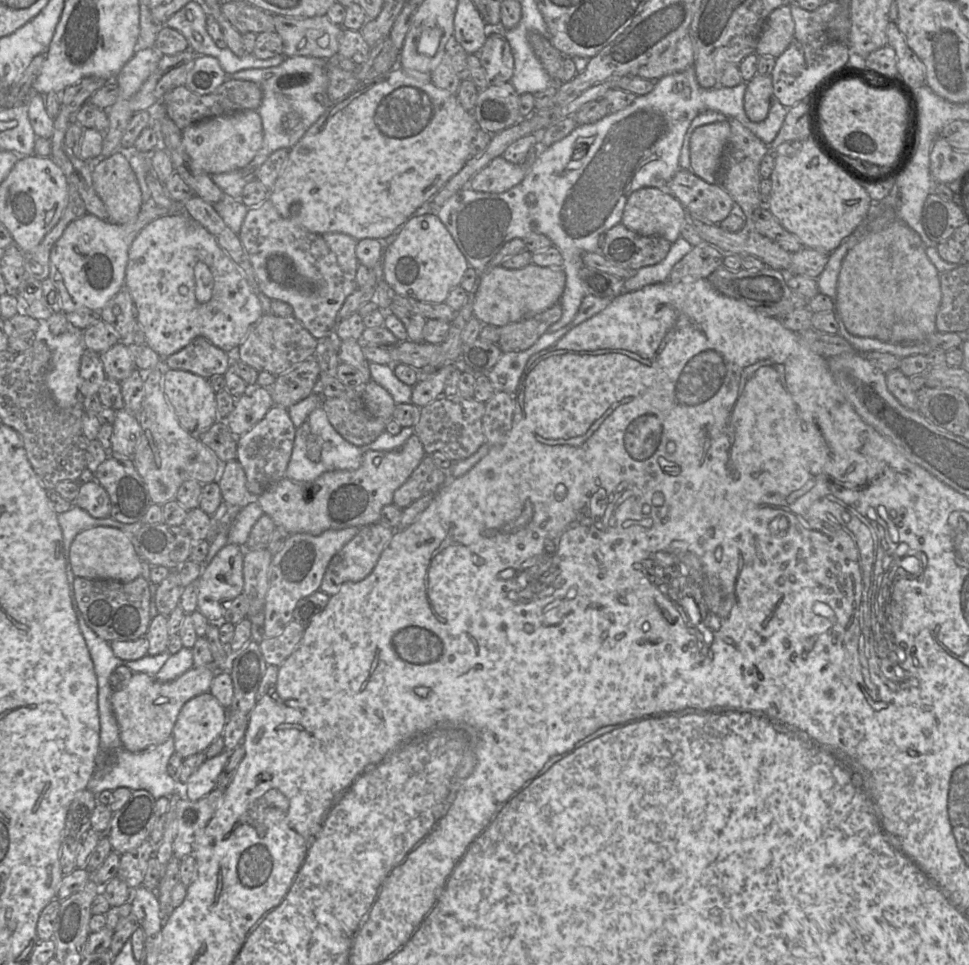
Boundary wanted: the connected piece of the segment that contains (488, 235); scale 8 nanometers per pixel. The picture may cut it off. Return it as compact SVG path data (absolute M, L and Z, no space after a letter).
M694 65L678 73L655 80L654 88L646 95L639 95L626 108L609 113L601 120L577 125L566 137L541 151L532 168L523 180L503 193L477 192L469 186L451 196L437 211L437 216L446 226L457 247L466 258L470 267L480 275L487 270L488 263L502 246L514 238L523 239L528 234L538 233L547 236L563 257L562 269L566 274L566 284L560 298L562 317L548 329L554 333L568 325L579 311L586 296L585 288L579 277L584 266L582 256L586 252L600 250L599 236L613 226L621 223L623 211L629 196L643 187L655 187L670 194L668 182L679 169L691 170L690 138L700 126L734 118L749 129L766 145L775 139L785 120L788 109L773 95L766 119L752 122L744 110L744 95L747 82L735 87L703 88L699 85Z

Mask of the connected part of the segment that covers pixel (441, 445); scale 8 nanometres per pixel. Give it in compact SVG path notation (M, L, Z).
M460 395L441 396L420 408L420 417L415 424L414 434L420 439L426 455L441 452L452 462L466 459L486 443L483 432L485 403Z

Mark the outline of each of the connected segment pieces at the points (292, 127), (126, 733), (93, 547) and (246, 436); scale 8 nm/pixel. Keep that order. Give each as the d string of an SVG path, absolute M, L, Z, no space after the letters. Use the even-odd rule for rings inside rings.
M294 55L286 57L277 66L244 69L227 75L227 79L252 81L261 88L262 101L256 111L262 120L263 142L255 157L245 167L210 175L225 195L240 199L243 188L250 181L257 179L257 172L267 158L278 149L291 149L333 104L327 96L327 62L328 59L319 57Z
M213 666L193 667L177 679L160 682L155 676L134 673L111 697L113 713L119 726L122 745L131 753L139 753L164 743L172 735L177 717L186 702L210 689L219 670Z
M94 527L79 533L70 548L70 564L76 577L131 582L142 574L142 559L124 532L113 527Z
M273 406L262 420L238 437L237 460L245 471L251 499L257 499L285 477L294 447L295 434L296 428L289 417L288 409Z

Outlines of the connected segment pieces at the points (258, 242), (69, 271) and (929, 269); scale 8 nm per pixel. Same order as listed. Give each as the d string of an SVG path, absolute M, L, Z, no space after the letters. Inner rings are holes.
M268 198L260 205L249 208L243 220L239 239L252 264L260 291L268 298L288 303L295 317L315 338L333 333L337 314L346 298L357 288L357 240L344 233L316 234L303 226L283 218Z
M148 201L142 204L138 216L129 223L115 224L90 213L86 213L72 221L50 251L50 273L48 278L59 292L61 312L69 313L79 308L102 310L109 300L125 285L128 251L136 236L150 222L167 214L169 212L166 209L156 205L153 201Z
M882 209L879 215L869 221L869 233L867 233L854 247L845 255L837 281L837 293L835 299L835 315L840 317L846 330L858 337L876 338L881 341L898 344L902 346L914 345L923 342L936 330L936 316L940 308L942 292L940 287L940 273L926 254L926 246L916 231L910 228L905 222L897 218L893 209Z

